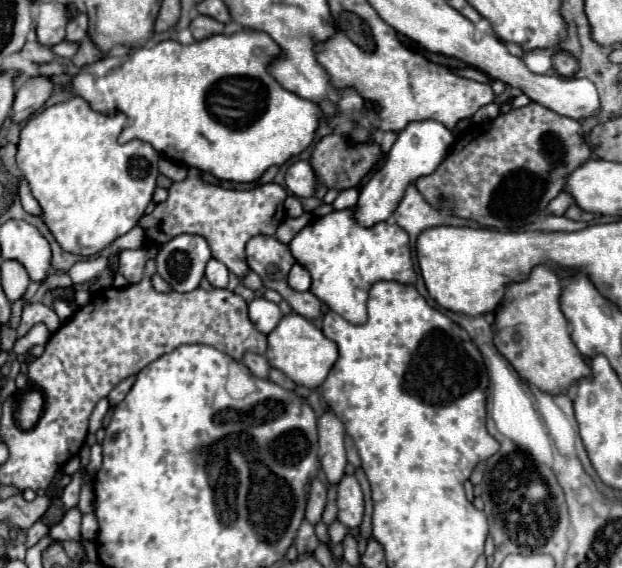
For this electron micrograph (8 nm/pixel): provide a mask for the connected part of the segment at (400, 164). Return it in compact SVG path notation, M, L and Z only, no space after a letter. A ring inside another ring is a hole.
M414 121L404 131L398 133L396 143L386 155L386 163L370 177L370 181L360 189L358 203L354 207L354 219L362 227L372 227L380 221L386 221L402 199L408 183L418 179L420 175L430 175L448 155L454 143L454 135L440 121Z

